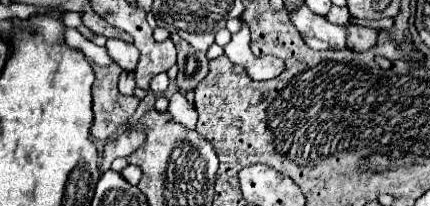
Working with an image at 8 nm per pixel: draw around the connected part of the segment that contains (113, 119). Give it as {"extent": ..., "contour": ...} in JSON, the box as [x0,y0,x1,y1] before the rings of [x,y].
{"extent":[90,66,138,140],"contour":[[[94,66],[96,82],[92,88],[94,96],[94,124],[90,128],[96,140],[108,140],[120,126],[126,126],[130,116],[138,108],[136,96],[122,96],[118,92],[120,66]]]}

